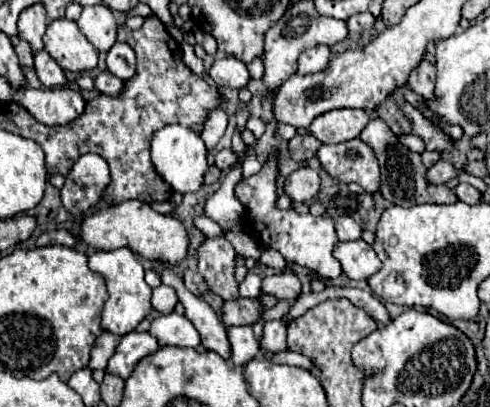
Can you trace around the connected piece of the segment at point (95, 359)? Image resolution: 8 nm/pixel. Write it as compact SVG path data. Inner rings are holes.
M104 331L92 349L92 359L90 359L90 369L106 369L108 359L112 357L112 351L116 351L116 343L120 343L120 335Z

